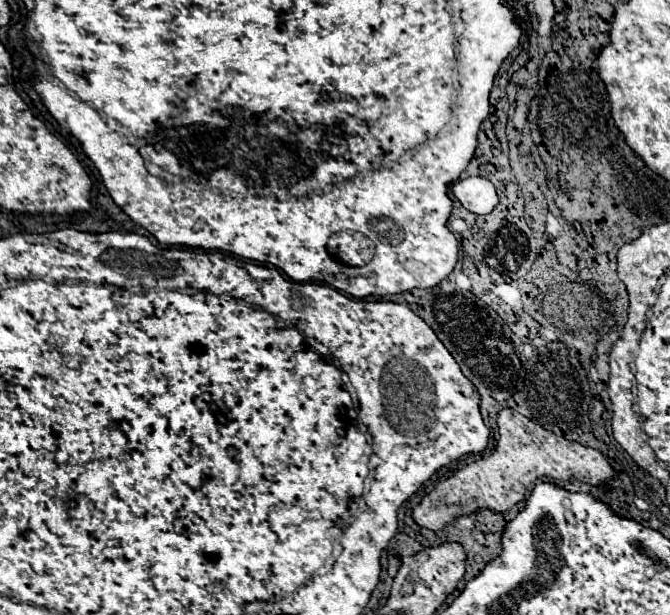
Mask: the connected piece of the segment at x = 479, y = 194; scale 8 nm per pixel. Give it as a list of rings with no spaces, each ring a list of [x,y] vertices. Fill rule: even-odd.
[[[485,177],[459,179],[457,183],[453,183],[453,193],[461,201],[461,205],[475,215],[487,215],[499,203],[495,185]]]

